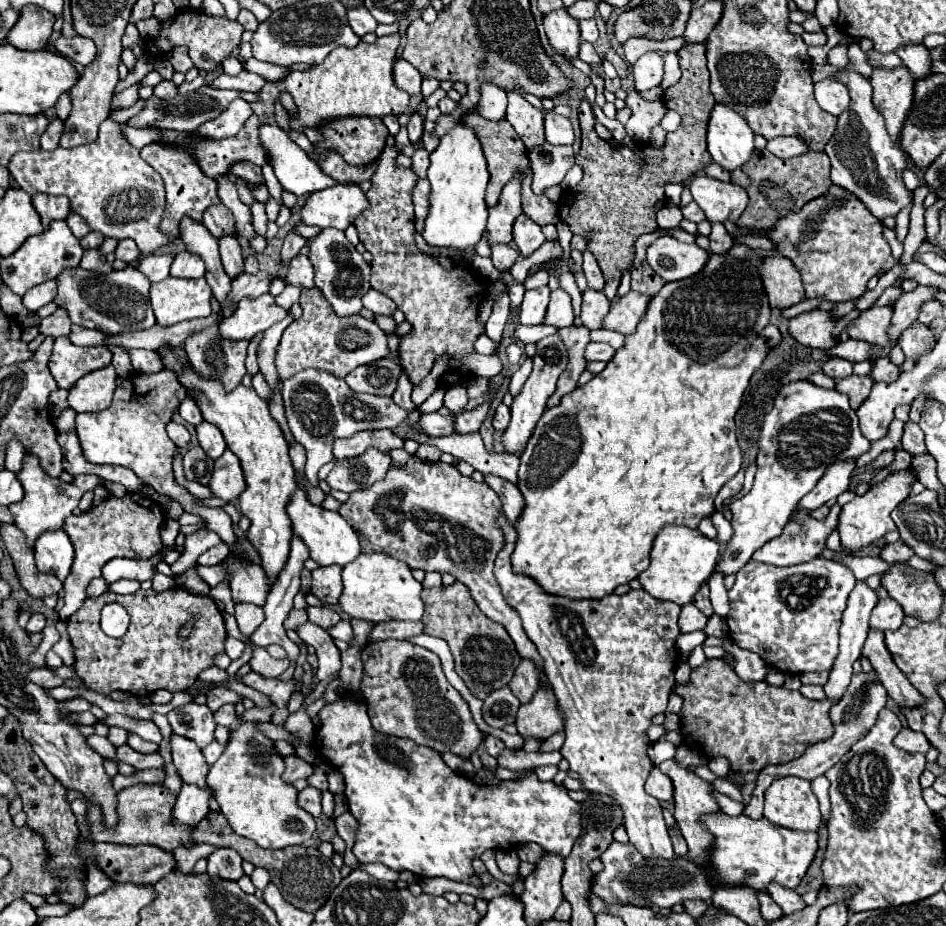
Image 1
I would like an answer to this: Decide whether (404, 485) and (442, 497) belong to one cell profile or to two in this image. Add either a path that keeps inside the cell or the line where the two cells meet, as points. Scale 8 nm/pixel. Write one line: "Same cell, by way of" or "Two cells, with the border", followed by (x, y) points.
Same cell, by way of (423, 489)

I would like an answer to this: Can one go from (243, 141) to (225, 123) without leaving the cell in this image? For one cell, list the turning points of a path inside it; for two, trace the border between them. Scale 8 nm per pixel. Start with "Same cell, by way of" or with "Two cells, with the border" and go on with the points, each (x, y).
Two cells, with the border (191, 133), (193, 137), (198, 137), (199, 139), (225, 140), (226, 138), (236, 136), (244, 127), (245, 121), (253, 113)

